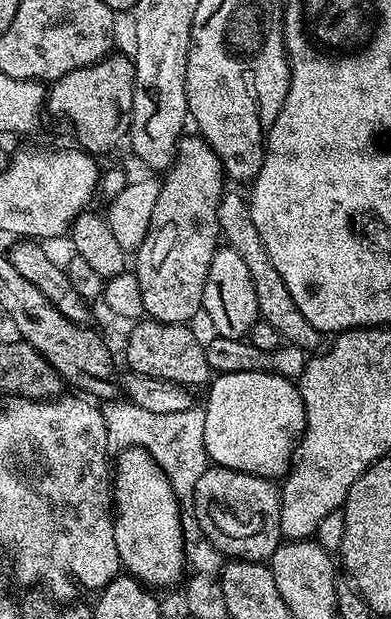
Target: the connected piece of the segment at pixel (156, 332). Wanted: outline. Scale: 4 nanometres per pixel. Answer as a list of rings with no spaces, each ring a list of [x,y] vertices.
[[[145,318],[135,322],[128,341],[126,343],[126,359],[129,362],[127,368],[138,375],[152,376],[157,379],[170,380],[182,386],[196,387],[205,386],[211,378],[212,372],[207,363],[206,348],[203,340],[199,340],[197,335],[191,330],[192,327],[180,323],[162,323],[154,319]]]

